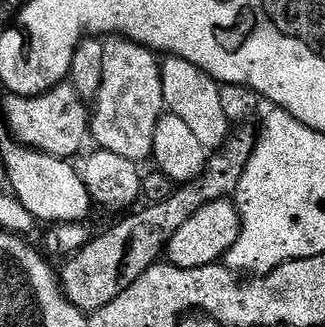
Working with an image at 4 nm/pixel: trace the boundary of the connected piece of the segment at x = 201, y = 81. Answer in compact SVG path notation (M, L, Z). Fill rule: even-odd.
M168 56L165 61L159 65L165 109L182 118L182 122L186 122L186 126L198 137L198 142L202 142L204 148L219 148L228 139L230 131L230 122L222 111L220 84L213 76L182 58Z

